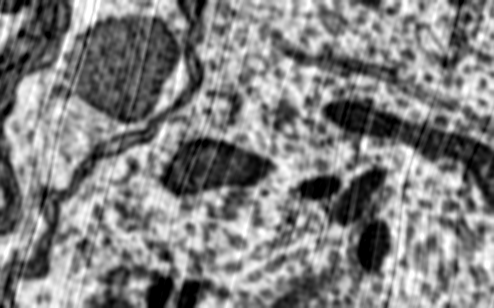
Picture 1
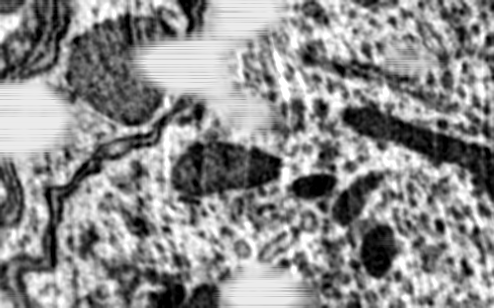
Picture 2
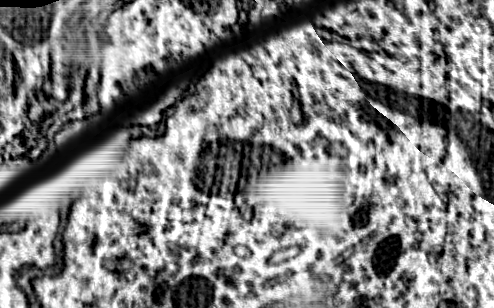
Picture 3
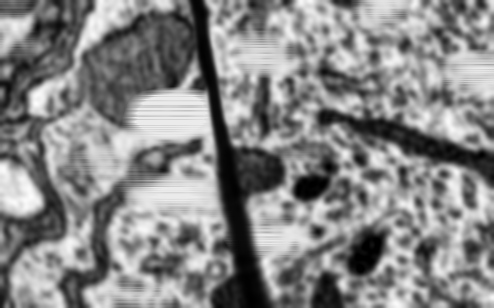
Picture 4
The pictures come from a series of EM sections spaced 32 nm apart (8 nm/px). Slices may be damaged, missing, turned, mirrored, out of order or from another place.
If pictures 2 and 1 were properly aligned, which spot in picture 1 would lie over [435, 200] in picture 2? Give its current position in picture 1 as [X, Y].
[427, 194]

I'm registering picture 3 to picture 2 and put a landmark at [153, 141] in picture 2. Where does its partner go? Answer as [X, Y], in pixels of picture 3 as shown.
[158, 131]

